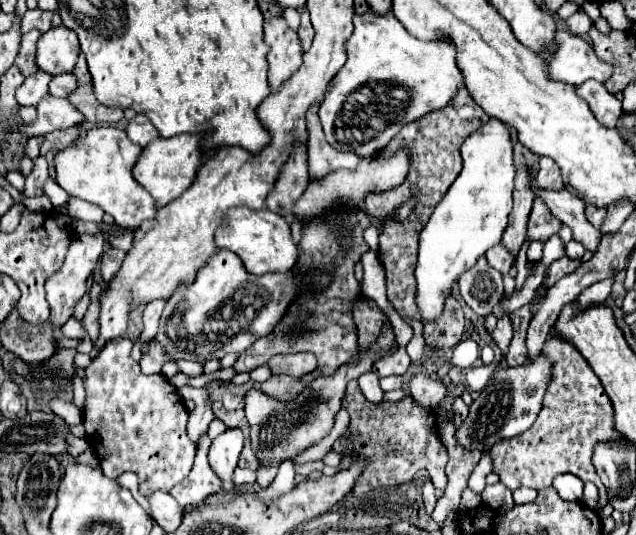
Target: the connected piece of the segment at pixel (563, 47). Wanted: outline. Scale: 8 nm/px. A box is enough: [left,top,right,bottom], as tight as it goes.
[550,31,612,87]

